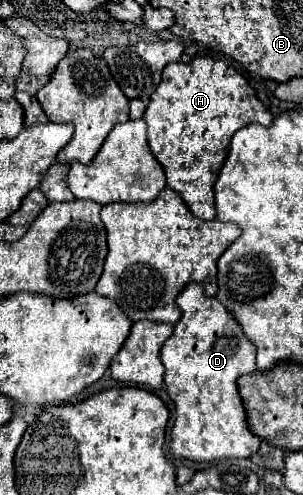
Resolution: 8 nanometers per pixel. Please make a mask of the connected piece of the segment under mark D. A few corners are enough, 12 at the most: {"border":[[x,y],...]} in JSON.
{"border":[[201,285],[161,347],[171,453],[247,459],[237,379],[255,347]]}

